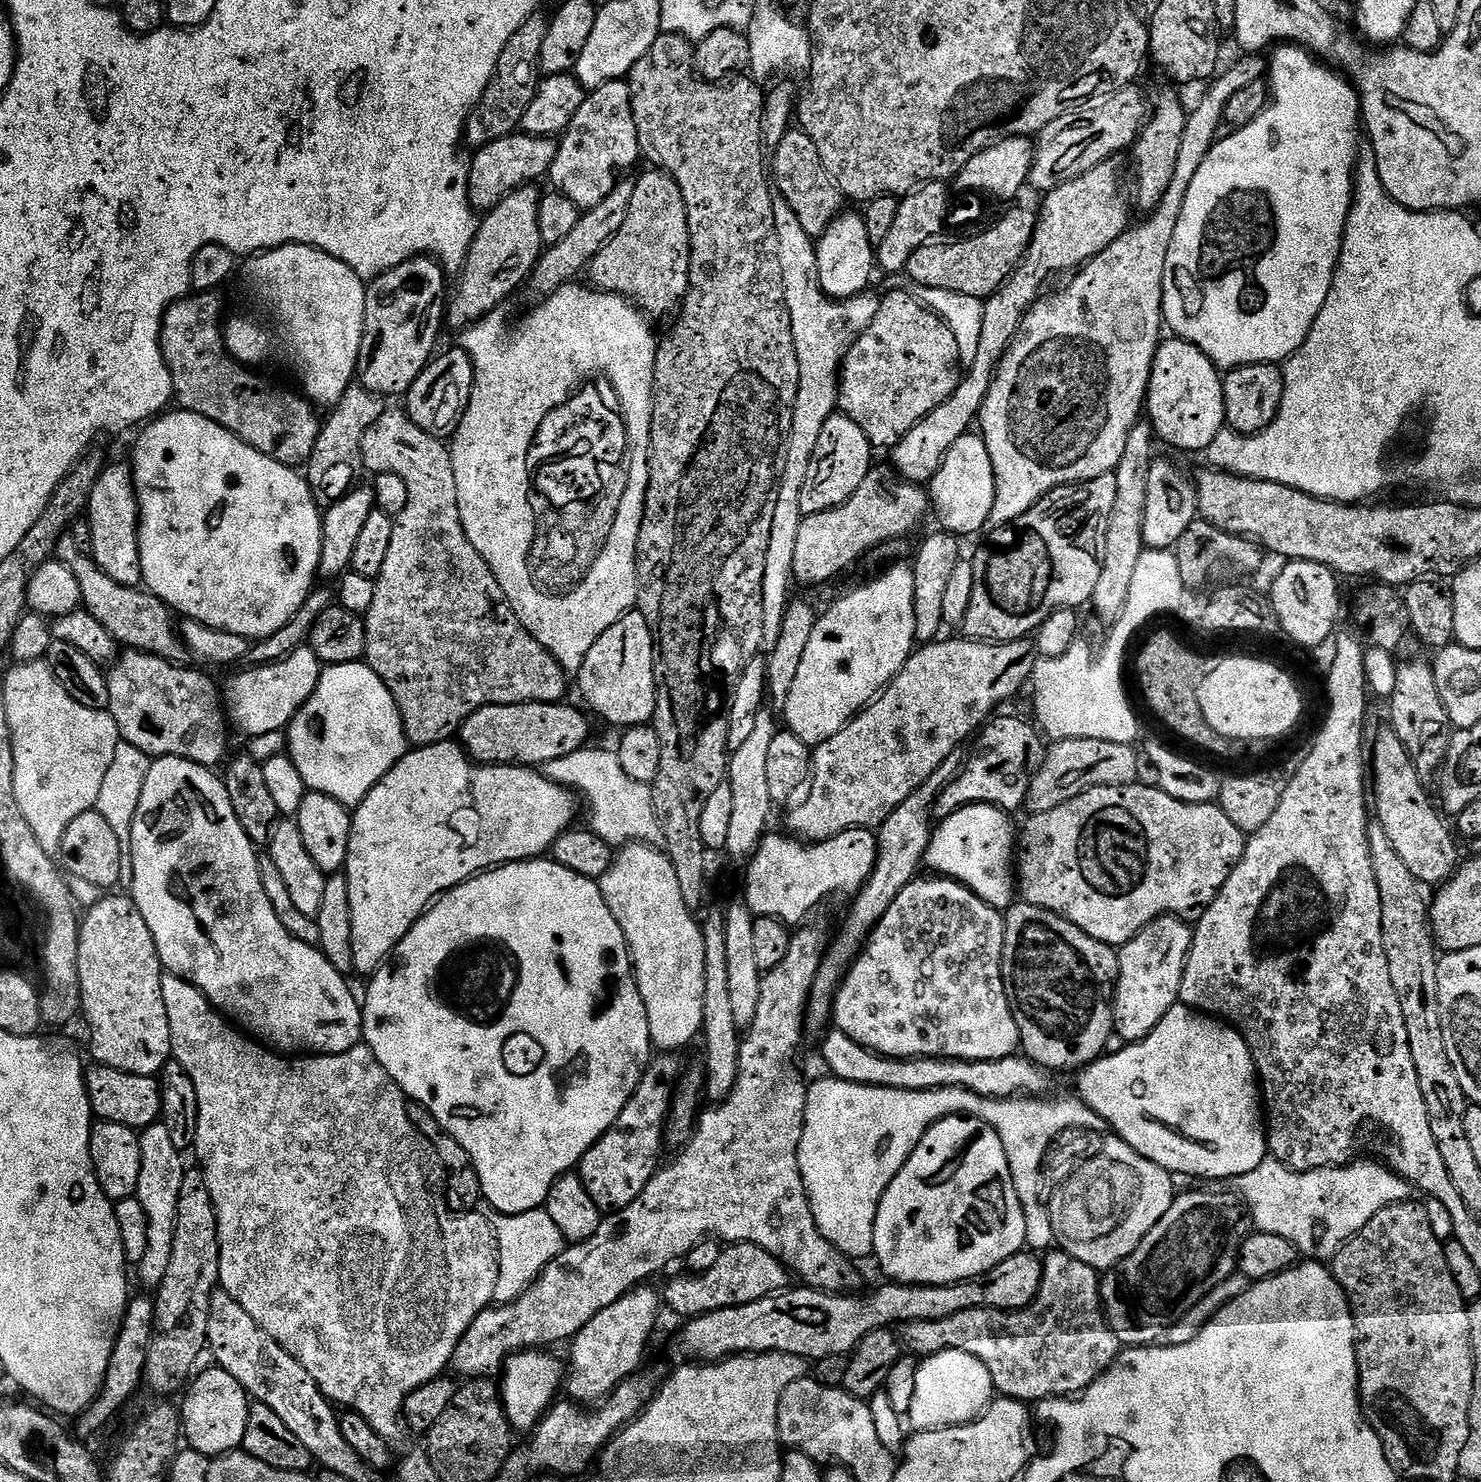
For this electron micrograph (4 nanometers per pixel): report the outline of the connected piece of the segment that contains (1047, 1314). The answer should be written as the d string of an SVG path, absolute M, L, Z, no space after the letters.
M1063 1250L1049 1251L1043 1262L1042 1286L1032 1304L1016 1312L1001 1312L999 1308L971 1308L950 1318L915 1320L899 1329L903 1347L917 1358L927 1358L946 1350L974 1354L990 1370L993 1389L1010 1400L1039 1402L1072 1398L1085 1392L1122 1351L1120 1339L1114 1330L1110 1330L1108 1319L1104 1316L1104 1303L1100 1300L1102 1276L1097 1269L1086 1266L1086 1262L1078 1262L1078 1258Z

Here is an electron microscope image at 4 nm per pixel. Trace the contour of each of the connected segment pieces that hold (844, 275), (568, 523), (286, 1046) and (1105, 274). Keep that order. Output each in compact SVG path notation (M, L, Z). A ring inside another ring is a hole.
M841 211L820 237L816 244L818 258L818 278L822 290L833 300L848 300L859 292L865 291L872 280L872 268L877 267L876 253L870 242L870 234L866 234L866 222L859 211Z
M580 282L563 284L553 296L541 299L537 303L540 305L513 332L508 332L508 320L503 316L503 311L500 310L490 313L483 320L463 329L461 336L464 337L458 340L458 344L472 360L472 365L476 371L476 385L472 391L466 414L458 426L456 435L451 437L450 440L452 465L454 466L454 486L458 486L458 514L462 518L462 526L466 530L466 538L470 538L474 550L478 550L478 554L482 554L482 558L486 562L486 566L490 566L494 578L498 578L498 586L502 586L502 594L508 600L508 604L514 610L516 617L522 622L522 626L526 626L529 634L569 674L579 674L582 670L582 662L586 662L586 654L590 654L594 642L598 642L598 638L602 638L602 634L606 634L606 630L610 630L610 626L614 626L614 622L618 622L625 614L636 608L636 562L638 559L636 547L638 546L638 534L644 517L644 503L646 502L648 479L650 478L648 457L652 455L652 387L654 386L654 366L656 365L656 350L658 347L658 336L652 333L652 328L648 325L650 323L649 317L641 312L631 300L626 299L625 296L616 296L613 292L601 292L593 290L591 287L588 288L583 288Z
M177 756L155 757L150 766L150 774L146 774L146 782L142 785L142 798L138 801L138 814L134 814L134 830L130 834L130 842L134 842L134 858L130 861L130 876L132 872L130 895L138 906L142 918L146 918L150 934L154 934L154 946L158 950L160 967L167 975L177 976L193 984L212 1003L217 1012L223 1014L229 1021L235 1022L257 1041L271 1046L277 1053L333 1056L355 1048L361 1043L364 1035L361 1001L348 989L349 981L338 970L334 970L334 966L324 957L319 947L298 942L298 938L290 935L286 926L278 922L278 914L274 914L274 906L270 906L270 898L266 898L266 890L262 886L257 845L253 844L246 830L242 830L234 814L234 806L230 806L230 794L226 794L223 779L213 769L203 768L200 764Z
M1244 54L1239 58L1241 60L1237 64L1230 65L1228 69L1225 67L1205 87L1209 88L1197 102L1196 109L1188 112L1186 130L1182 130L1182 143L1178 149L1178 162L1174 166L1174 178L1170 178L1170 186L1162 202L1158 202L1154 211L1143 217L1145 220L1137 228L1136 225L1129 227L1114 243L1106 246L1102 254L1093 256L1053 300L1044 298L1035 304L1021 322L1020 333L1012 341L1008 353L1000 360L978 417L978 432L984 437L986 450L990 450L996 479L994 510L990 510L988 519L993 529L1004 528L1022 518L1026 510L1055 488L1097 480L1115 473L1118 462L1122 462L1126 438L1130 438L1130 430L1134 430L1145 411L1152 363L1156 349L1162 343L1160 328L1165 327L1166 254L1170 254L1170 242L1174 242L1174 229L1178 227L1178 218L1182 218L1182 206L1186 202L1190 182L1194 182L1198 166L1206 162L1206 154L1210 154L1216 145L1224 124L1224 111L1234 94L1250 86L1250 82L1264 80L1266 76L1263 55Z

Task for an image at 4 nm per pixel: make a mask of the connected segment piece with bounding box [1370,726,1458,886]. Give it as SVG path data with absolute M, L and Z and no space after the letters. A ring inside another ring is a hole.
M1384 726L1376 741L1370 744L1370 792L1374 797L1375 819L1382 830L1386 830L1386 838L1390 838L1398 858L1406 862L1410 874L1425 886L1439 886L1450 879L1458 867L1457 837L1449 825L1449 829L1444 825L1445 817L1438 811L1434 800L1432 805L1423 783L1425 781L1414 766L1406 746L1391 727Z

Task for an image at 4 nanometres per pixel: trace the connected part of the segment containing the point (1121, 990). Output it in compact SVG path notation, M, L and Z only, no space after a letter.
M1160 916L1150 922L1129 944L1119 949L1120 979L1116 982L1116 999L1114 1001L1114 1032L1124 1042L1145 1040L1146 1037L1162 1022L1162 1018L1179 1001L1182 974L1192 949L1192 933L1189 921L1180 920L1177 916Z

